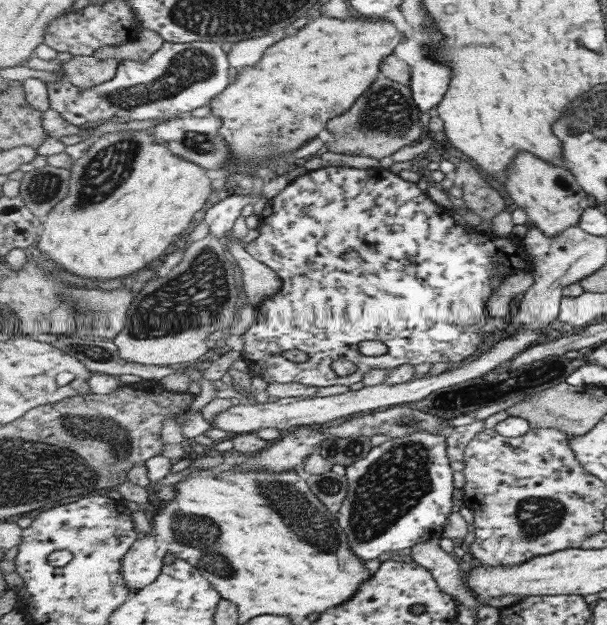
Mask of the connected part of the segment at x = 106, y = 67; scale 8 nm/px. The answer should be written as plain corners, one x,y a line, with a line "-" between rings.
73,55
73,58
63,63
61,75
81,89
91,89
95,85
107,83
111,78
115,78
121,64
120,59
99,60
93,55

